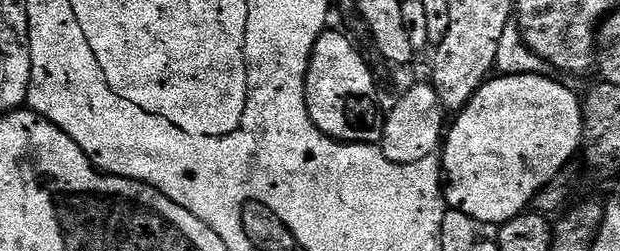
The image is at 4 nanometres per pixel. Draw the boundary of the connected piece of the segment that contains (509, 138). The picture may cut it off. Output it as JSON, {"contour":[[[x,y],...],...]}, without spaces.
{"contour":[[[507,74],[486,80],[473,100],[465,104],[461,115],[465,117],[448,126],[443,141],[443,192],[448,208],[472,217],[482,226],[492,227],[500,227],[526,212],[533,196],[566,168],[576,153],[578,156],[583,145],[582,108],[579,97],[559,82],[552,81],[549,75]]]}

